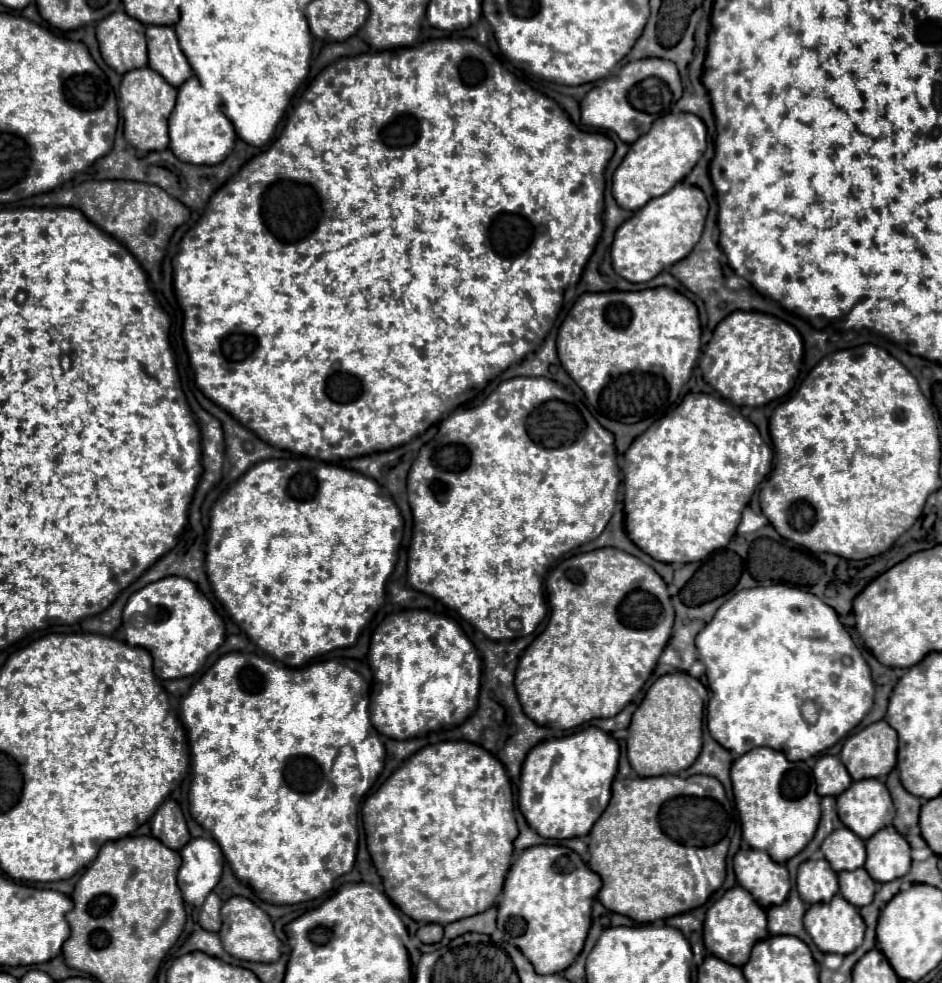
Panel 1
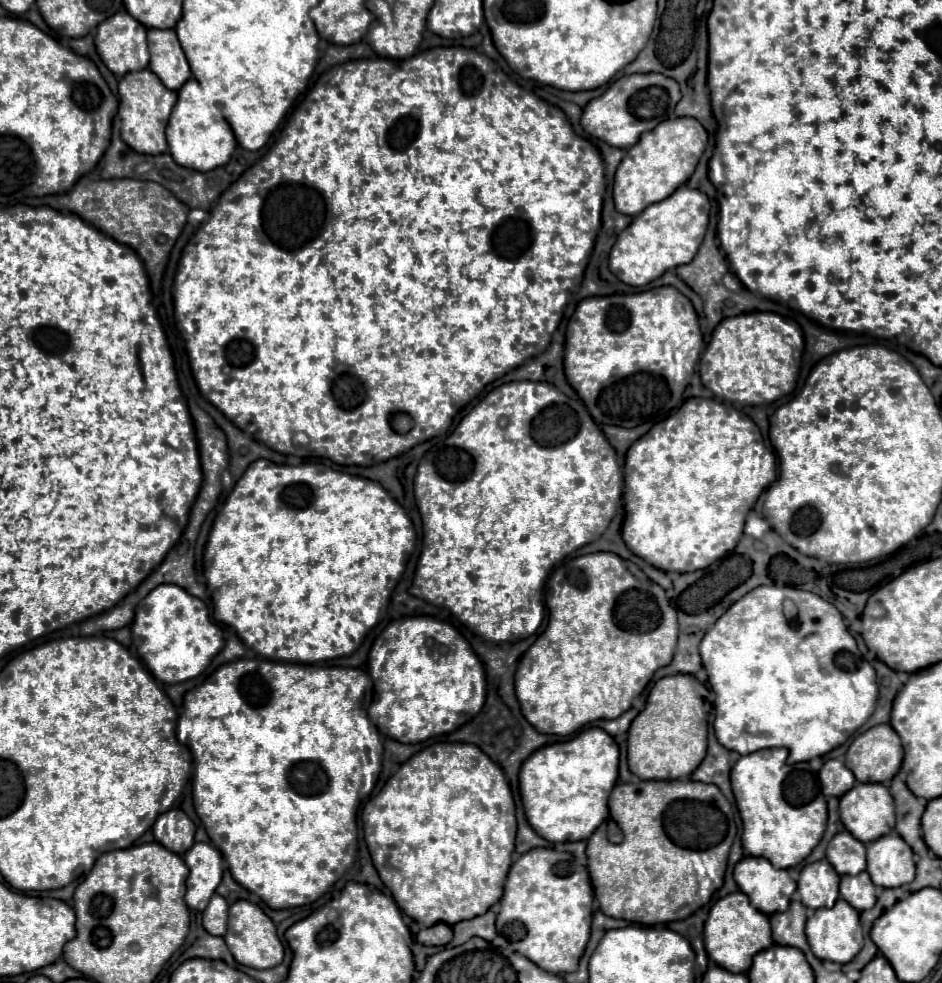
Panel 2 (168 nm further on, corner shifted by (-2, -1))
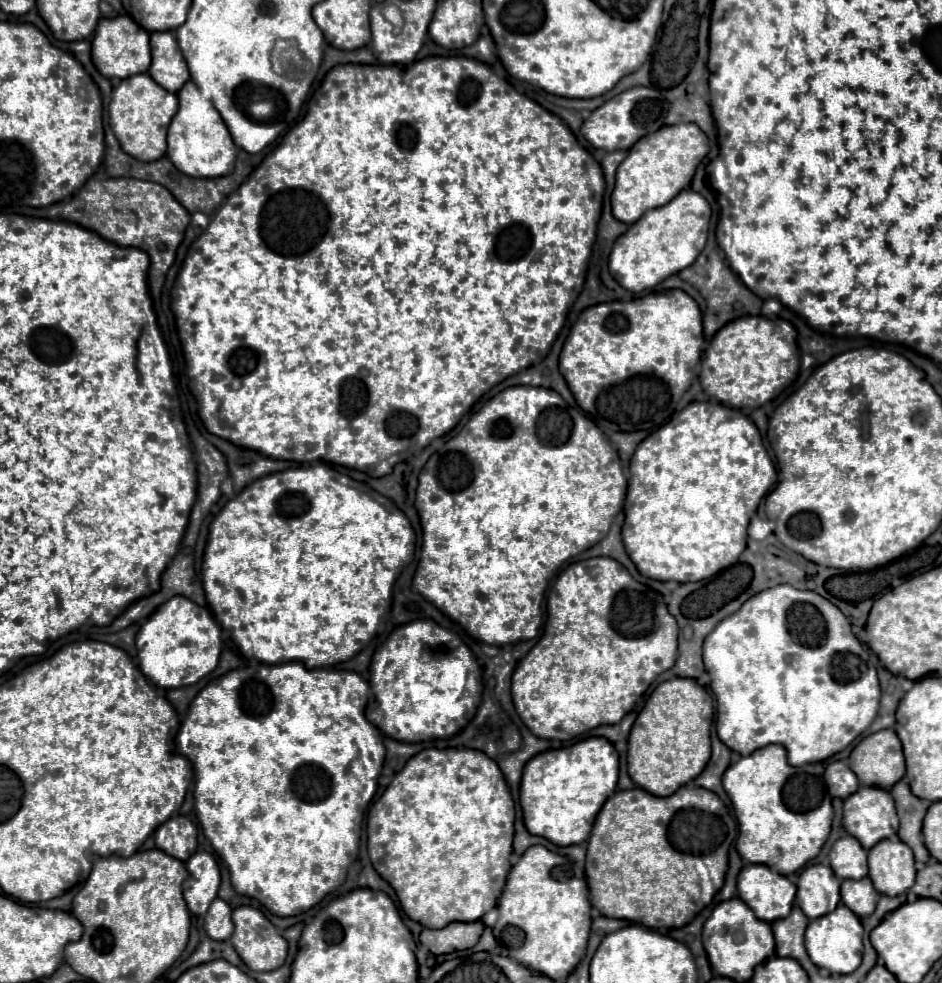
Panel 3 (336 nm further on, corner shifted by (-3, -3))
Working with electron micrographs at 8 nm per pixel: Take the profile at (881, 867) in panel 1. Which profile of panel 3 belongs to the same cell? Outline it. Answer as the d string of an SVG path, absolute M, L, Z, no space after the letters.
M881 840L869 850L869 878L879 894L899 896L915 882L913 852L901 840Z

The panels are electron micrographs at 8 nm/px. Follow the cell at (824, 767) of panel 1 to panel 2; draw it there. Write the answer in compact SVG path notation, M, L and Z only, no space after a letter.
M834 758L824 762L818 776L820 776L820 784L822 784L822 794L824 796L836 796L836 798L846 794L856 782L852 772L844 766L844 762L834 760Z

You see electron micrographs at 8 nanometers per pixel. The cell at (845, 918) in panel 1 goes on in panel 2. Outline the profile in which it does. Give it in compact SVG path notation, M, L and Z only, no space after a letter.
M838 898L832 908L818 908L814 916L808 918L806 936L808 936L814 956L820 960L832 960L832 962L846 964L862 950L862 926L860 926L858 912L842 898Z

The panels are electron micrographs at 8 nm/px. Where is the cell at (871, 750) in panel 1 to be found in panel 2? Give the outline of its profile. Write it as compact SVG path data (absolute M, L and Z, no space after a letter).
M890 724L860 734L846 752L846 766L858 782L888 782L902 764L902 744Z

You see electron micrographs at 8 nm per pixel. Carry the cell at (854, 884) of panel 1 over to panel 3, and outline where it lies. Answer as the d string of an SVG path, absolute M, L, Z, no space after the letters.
M869 878L841 882L841 902L849 906L849 910L853 910L853 914L857 914L859 918L873 914L877 900L879 894L875 892Z

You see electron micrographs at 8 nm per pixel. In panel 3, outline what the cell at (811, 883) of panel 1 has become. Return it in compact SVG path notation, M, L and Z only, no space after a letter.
M825 864L807 866L797 880L797 904L807 918L819 918L839 904L839 878Z

